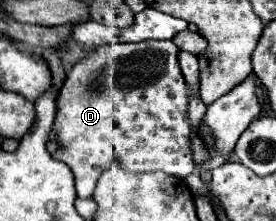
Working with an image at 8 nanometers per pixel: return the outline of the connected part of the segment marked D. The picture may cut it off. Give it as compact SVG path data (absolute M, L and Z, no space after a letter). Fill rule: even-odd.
M141 41L141 43L119 43L119 45L101 45L97 49L87 49L85 57L79 59L73 69L69 71L61 93L57 97L57 115L55 115L55 123L53 123L53 139L59 143L57 153L53 155L57 161L63 161L69 165L69 169L75 175L75 191L81 199L91 199L93 191L95 191L95 183L101 177L103 171L107 171L113 163L113 159L117 163L121 163L121 167L125 167L127 171L133 173L149 173L149 171L165 171L167 175L175 175L175 177L187 177L189 173L193 173L193 151L189 151L189 85L185 85L183 73L179 69L177 63L177 45L173 41Z

